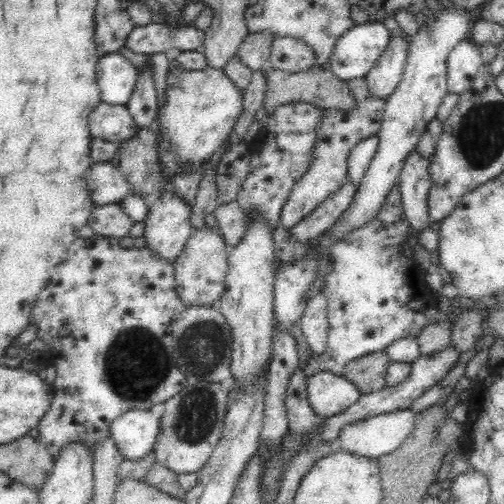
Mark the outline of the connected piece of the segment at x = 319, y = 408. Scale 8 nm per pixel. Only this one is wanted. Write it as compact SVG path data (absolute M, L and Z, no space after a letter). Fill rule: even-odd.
M319 371L307 378L307 399L313 411L329 417L345 410L361 395L358 387L343 375Z

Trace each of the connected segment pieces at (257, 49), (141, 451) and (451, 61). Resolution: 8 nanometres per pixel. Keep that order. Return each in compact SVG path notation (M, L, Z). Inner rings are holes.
M268 31L249 33L240 44L235 54L236 59L252 70L252 73L269 67L268 56L270 56L270 45L274 37L276 36Z
M133 408L116 416L110 433L126 459L139 459L155 446L161 432L161 418L150 409Z
M461 40L448 56L447 90L458 95L469 90L483 66L478 46L468 40Z

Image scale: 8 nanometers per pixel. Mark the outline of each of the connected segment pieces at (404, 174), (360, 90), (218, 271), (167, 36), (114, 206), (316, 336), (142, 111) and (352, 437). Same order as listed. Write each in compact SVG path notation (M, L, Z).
M414 147L400 169L398 189L406 218L410 226L418 231L430 226L427 221L430 184L429 160Z
M366 77L344 81L344 85L350 89L354 97L354 106L350 110L335 110L325 108L322 113L322 120L318 122L318 130L315 134L315 144L311 150L310 164L306 170L296 179L290 196L280 207L279 224L289 229L302 217L309 215L326 198L334 195L347 184L348 154L352 147L364 140L366 137L378 135L384 117L387 98L373 96L368 89Z
M206 224L199 229L193 229L182 252L173 262L176 289L184 306L218 304L225 289L228 250L219 229Z
M149 22L137 26L128 37L126 46L136 54L158 54L176 49L179 51L200 50L204 42L204 31L195 25L178 25L172 27L168 23Z
M120 202L97 205L87 218L87 223L93 228L94 234L115 239L130 235L135 224Z
M322 289L307 300L306 310L298 325L310 350L315 355L324 352L327 347L329 322L327 298Z
M146 61L137 72L136 86L126 106L138 127L152 128L159 107L159 93L155 84L154 71L151 63Z
M410 407L377 414L345 426L340 434L340 449L377 459L396 450L414 430L417 413Z

